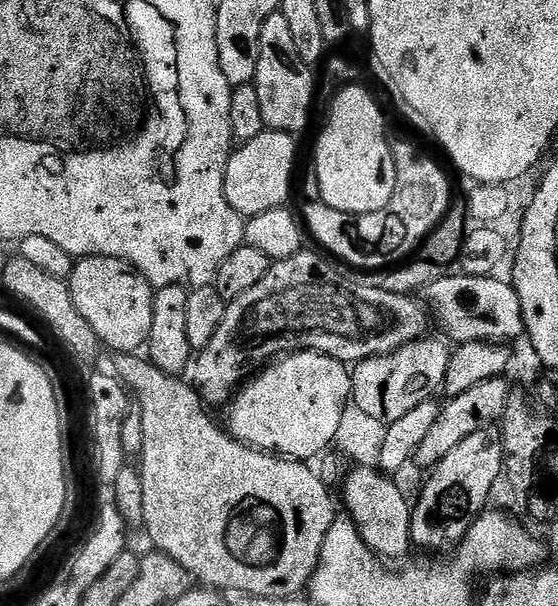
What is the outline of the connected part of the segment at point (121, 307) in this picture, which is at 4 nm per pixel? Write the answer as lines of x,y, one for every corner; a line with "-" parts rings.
90,255
75,262
68,282
80,317
92,325
92,333
103,348
111,347
114,353
138,353
147,346
156,291
139,271
123,259

